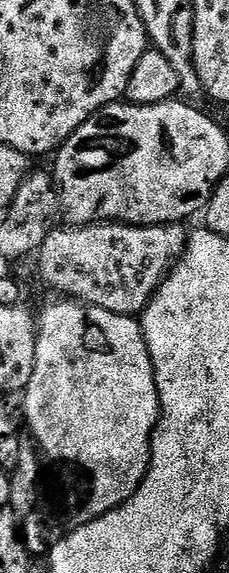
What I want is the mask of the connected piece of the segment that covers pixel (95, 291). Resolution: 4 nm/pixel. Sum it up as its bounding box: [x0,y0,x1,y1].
[38,222,189,317]

